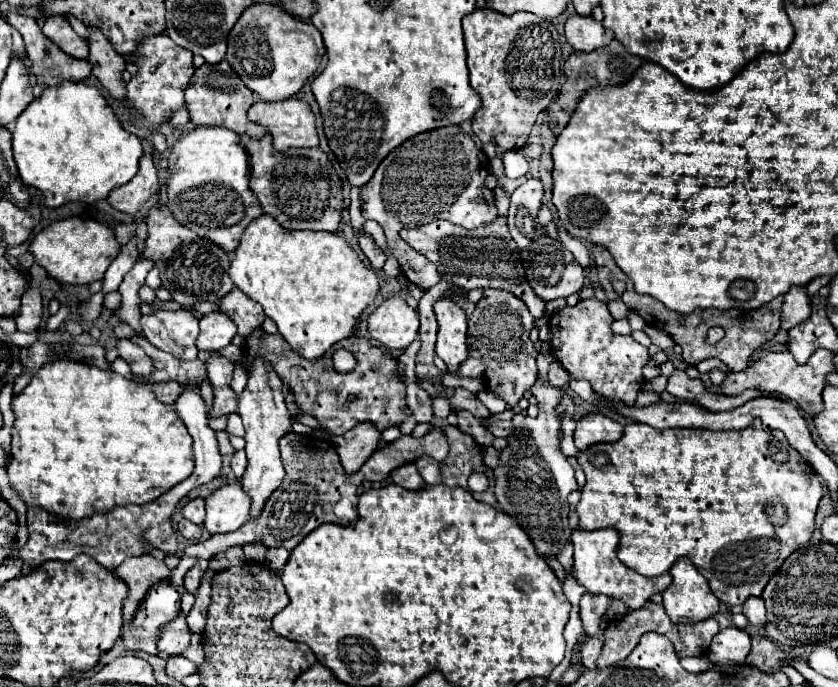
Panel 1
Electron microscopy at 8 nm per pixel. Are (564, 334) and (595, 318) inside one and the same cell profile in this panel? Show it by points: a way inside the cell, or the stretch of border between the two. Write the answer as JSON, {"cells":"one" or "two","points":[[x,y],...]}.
{"cells":"one","points":[[580,331]]}

